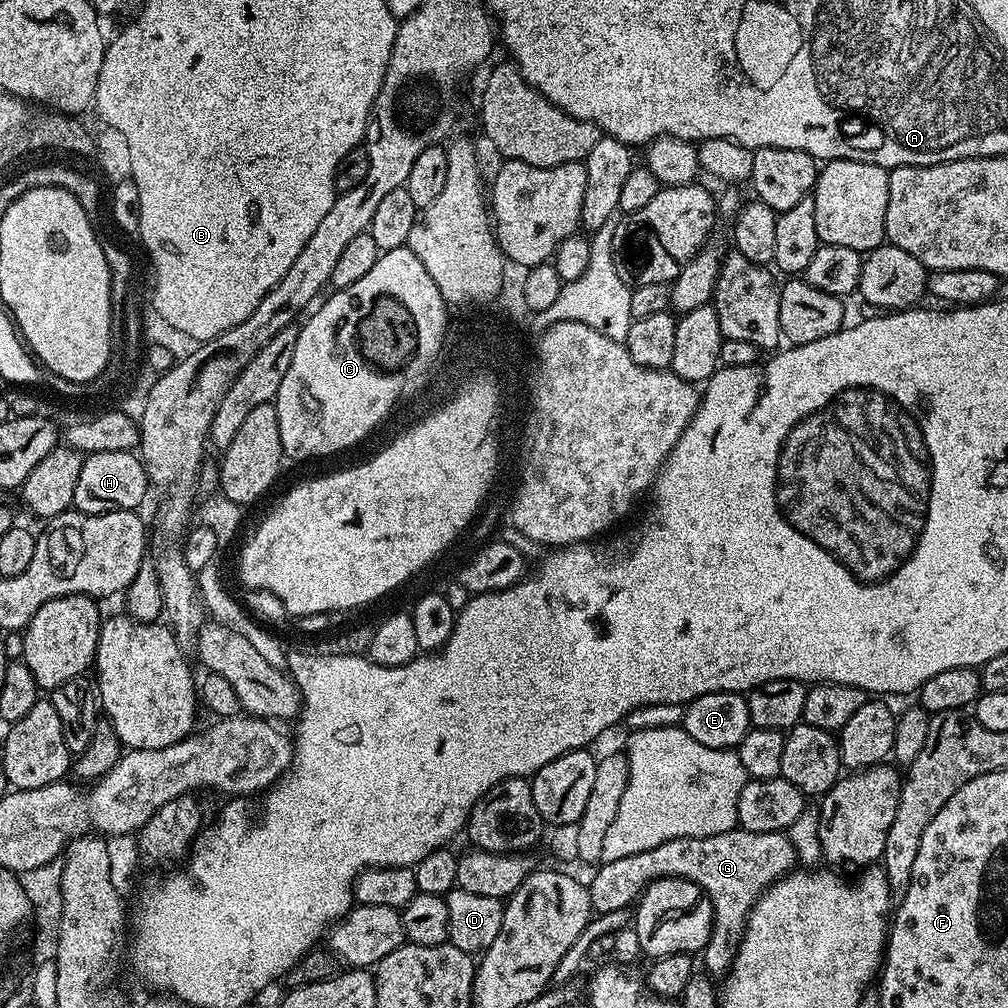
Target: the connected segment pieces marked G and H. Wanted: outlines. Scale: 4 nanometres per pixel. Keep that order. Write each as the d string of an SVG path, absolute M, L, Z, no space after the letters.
M737 826L726 830L726 834L706 838L674 838L670 842L662 842L662 846L654 846L654 850L601 863L586 887L593 913L599 914L631 909L642 893L664 876L677 876L694 882L712 903L712 937L702 953L703 971L713 978L723 978L732 967L740 940L744 937L744 923L760 895L793 871L797 864L796 851L794 846L790 846L787 834L755 832Z
M135 451L89 452L82 460L71 507L77 512L85 512L91 516L101 516L107 512L130 512L139 509L144 495L149 495L149 492L150 485L144 463Z

